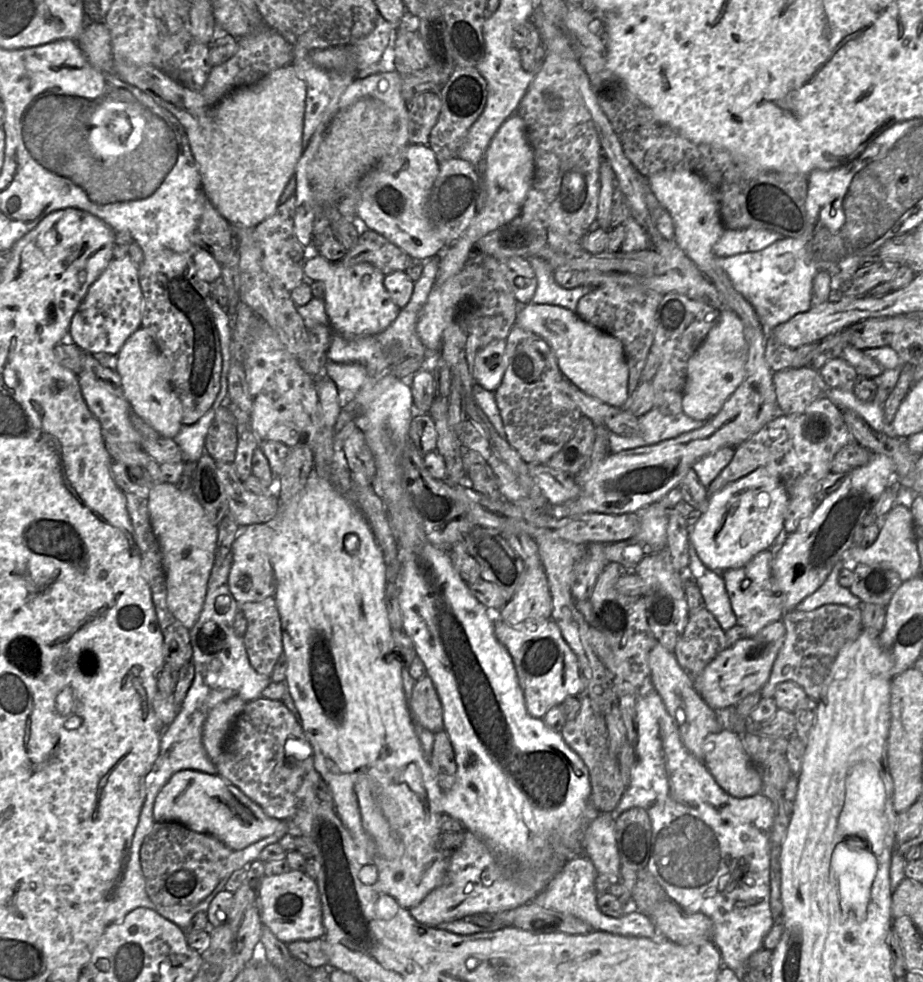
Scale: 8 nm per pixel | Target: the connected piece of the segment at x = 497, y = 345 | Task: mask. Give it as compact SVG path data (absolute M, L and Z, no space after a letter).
M495 340L481 349L474 362L475 382L488 391L495 392L505 373L505 340Z

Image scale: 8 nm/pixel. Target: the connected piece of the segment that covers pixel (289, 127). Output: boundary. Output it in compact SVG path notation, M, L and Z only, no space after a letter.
M113 58L113 66L114 72L123 81L148 94L182 124L199 170L204 194L230 225L255 227L274 213L303 154L306 84L291 64L273 70L253 85L232 91L214 105L208 104L200 92L184 87L154 65L139 66Z

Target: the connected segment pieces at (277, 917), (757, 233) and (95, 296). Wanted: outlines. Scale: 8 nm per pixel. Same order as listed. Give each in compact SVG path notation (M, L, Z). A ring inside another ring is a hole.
M301 871L266 875L260 884L258 909L263 925L284 943L323 939L325 928L316 880Z
M763 228L725 229L713 252L717 257L756 252L782 238L780 233Z
M128 255L109 262L92 283L71 319L68 333L70 342L85 352L117 355L130 335L142 326L143 296L139 266Z

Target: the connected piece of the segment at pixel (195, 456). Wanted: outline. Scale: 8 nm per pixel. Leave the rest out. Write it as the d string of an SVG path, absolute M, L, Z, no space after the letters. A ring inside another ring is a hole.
M212 406L199 420L191 425L182 425L174 440L179 445L184 454L182 462L195 463L199 460L205 452L205 438L212 422L216 409Z

